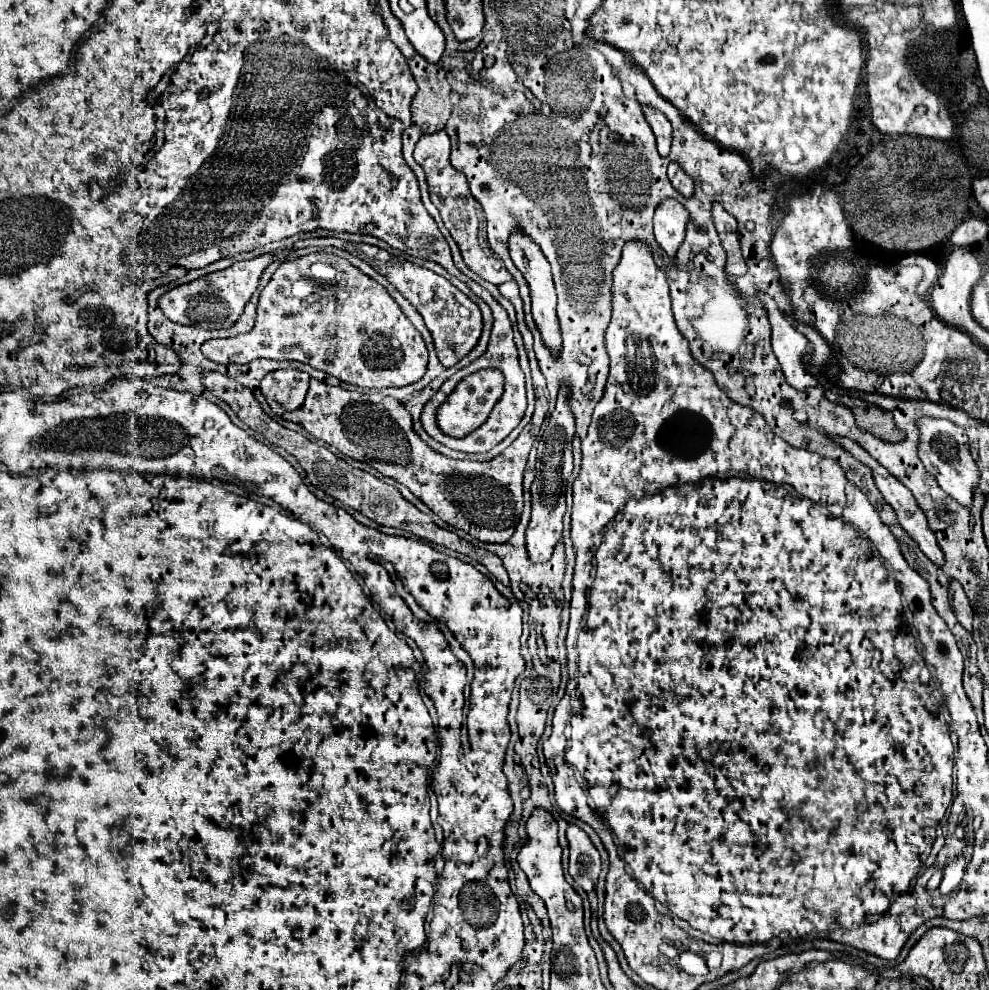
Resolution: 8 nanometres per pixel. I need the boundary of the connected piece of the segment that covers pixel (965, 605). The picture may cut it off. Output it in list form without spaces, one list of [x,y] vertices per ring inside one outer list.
[[[951,581],[949,583],[949,601],[951,601],[951,607],[957,615],[957,621],[967,629],[971,631],[971,623],[973,623],[973,609],[971,609],[971,603],[963,591],[963,587],[957,583],[957,581]]]

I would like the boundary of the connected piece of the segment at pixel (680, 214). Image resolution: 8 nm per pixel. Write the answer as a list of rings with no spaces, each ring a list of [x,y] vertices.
[[[663,201],[655,209],[655,217],[653,217],[655,239],[669,257],[675,257],[685,237],[687,223],[689,223],[689,213],[679,201]]]

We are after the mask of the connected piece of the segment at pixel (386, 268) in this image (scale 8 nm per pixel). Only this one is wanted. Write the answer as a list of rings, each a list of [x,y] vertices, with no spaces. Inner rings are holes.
[[[323,237],[323,239],[307,239],[307,241],[299,241],[293,245],[293,249],[301,249],[307,245],[317,245],[317,247],[339,247],[339,249],[353,249],[355,253],[361,255],[363,261],[367,261],[375,271],[379,271],[389,283],[393,283],[397,287],[397,291],[417,309],[417,313],[423,317],[433,343],[435,343],[435,351],[439,361],[443,363],[443,367],[453,367],[459,359],[463,359],[479,341],[481,329],[483,329],[483,321],[481,321],[481,311],[479,307],[467,297],[463,295],[455,285],[451,285],[447,279],[435,275],[429,269],[423,269],[419,265],[413,265],[411,261],[401,261],[395,255],[389,255],[387,251],[373,247],[373,245],[349,245],[341,239],[335,237]]]

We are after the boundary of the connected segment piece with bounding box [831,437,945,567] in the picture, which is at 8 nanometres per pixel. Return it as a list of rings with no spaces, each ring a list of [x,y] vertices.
[[[831,437],[833,441],[837,441],[845,451],[849,451],[853,457],[857,457],[861,463],[867,463],[871,469],[873,469],[873,479],[875,479],[875,485],[877,485],[877,489],[881,491],[881,495],[883,495],[883,499],[893,507],[893,511],[897,513],[897,519],[899,519],[899,525],[917,541],[917,545],[919,545],[919,549],[937,565],[937,567],[943,567],[943,561],[945,561],[945,555],[943,555],[943,551],[939,549],[939,545],[937,545],[937,541],[935,541],[935,533],[929,529],[929,525],[927,525],[927,519],[925,519],[925,513],[919,509],[919,505],[917,505],[917,501],[915,501],[915,497],[913,497],[913,493],[905,487],[905,485],[901,485],[891,473],[887,473],[887,469],[883,469],[871,455],[867,455],[855,441],[851,441],[851,439],[843,439],[843,437]]]

